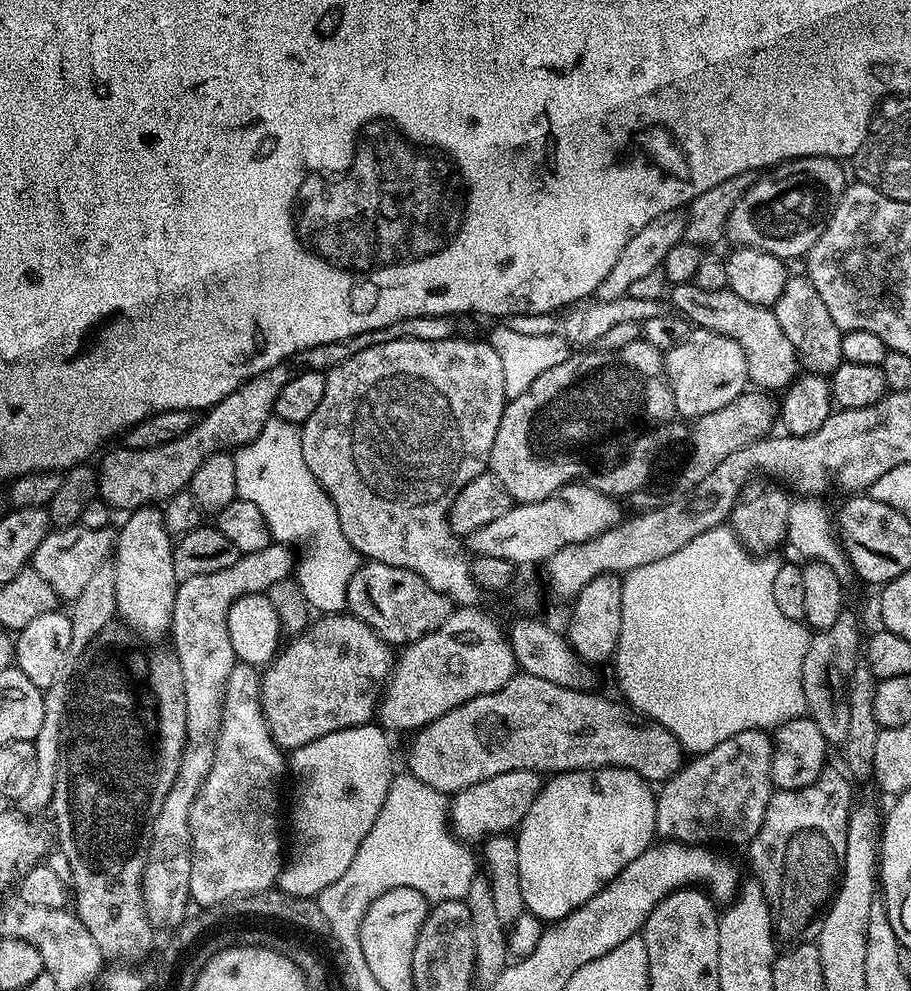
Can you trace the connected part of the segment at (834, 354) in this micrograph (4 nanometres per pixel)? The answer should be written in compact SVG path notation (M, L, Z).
M789 275L782 294L776 299L774 311L778 318L778 326L782 326L782 330L786 330L786 338L790 338L790 346L794 346L801 369L812 374L831 374L838 365L844 363L842 358L842 338L844 333L836 325L834 318L830 318L830 310L826 310L826 302L822 302L818 290L814 290L814 282L810 282L807 275Z

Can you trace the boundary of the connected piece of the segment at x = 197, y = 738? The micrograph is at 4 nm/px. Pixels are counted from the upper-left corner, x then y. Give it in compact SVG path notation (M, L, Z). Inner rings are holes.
M270 543L262 550L254 550L240 555L234 566L226 566L226 570L218 570L214 574L198 574L198 578L186 578L176 585L176 597L172 607L171 651L176 653L182 666L182 682L186 682L186 738L184 753L178 766L178 774L162 802L162 810L158 810L158 818L154 818L154 834L150 842L150 854L146 862L146 870L142 882L144 909L153 929L175 929L189 915L190 909L190 874L192 873L192 831L190 830L190 812L200 792L202 782L206 782L206 774L210 774L210 766L214 766L216 753L216 736L220 733L222 710L224 709L224 691L230 678L230 670L238 663L234 654L234 646L230 646L230 630L228 615L230 606L240 596L258 596L267 593L274 582L289 579L294 572L294 552L289 545Z

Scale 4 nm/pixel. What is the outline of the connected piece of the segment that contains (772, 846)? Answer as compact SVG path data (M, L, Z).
M825 766L822 774L810 786L798 792L773 791L766 806L766 818L758 834L747 845L748 860L752 863L755 883L762 886L772 915L772 931L775 939L784 946L811 944L819 937L822 922L826 918L832 899L840 886L846 854L846 830L854 807L853 781L843 767Z

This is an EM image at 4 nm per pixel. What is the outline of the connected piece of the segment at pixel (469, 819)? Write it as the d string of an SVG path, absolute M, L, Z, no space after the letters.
M510 770L506 774L494 774L494 778L486 778L486 782L478 782L451 797L450 827L465 842L483 842L490 836L511 833L519 829L530 806L534 806L541 787L539 772Z

